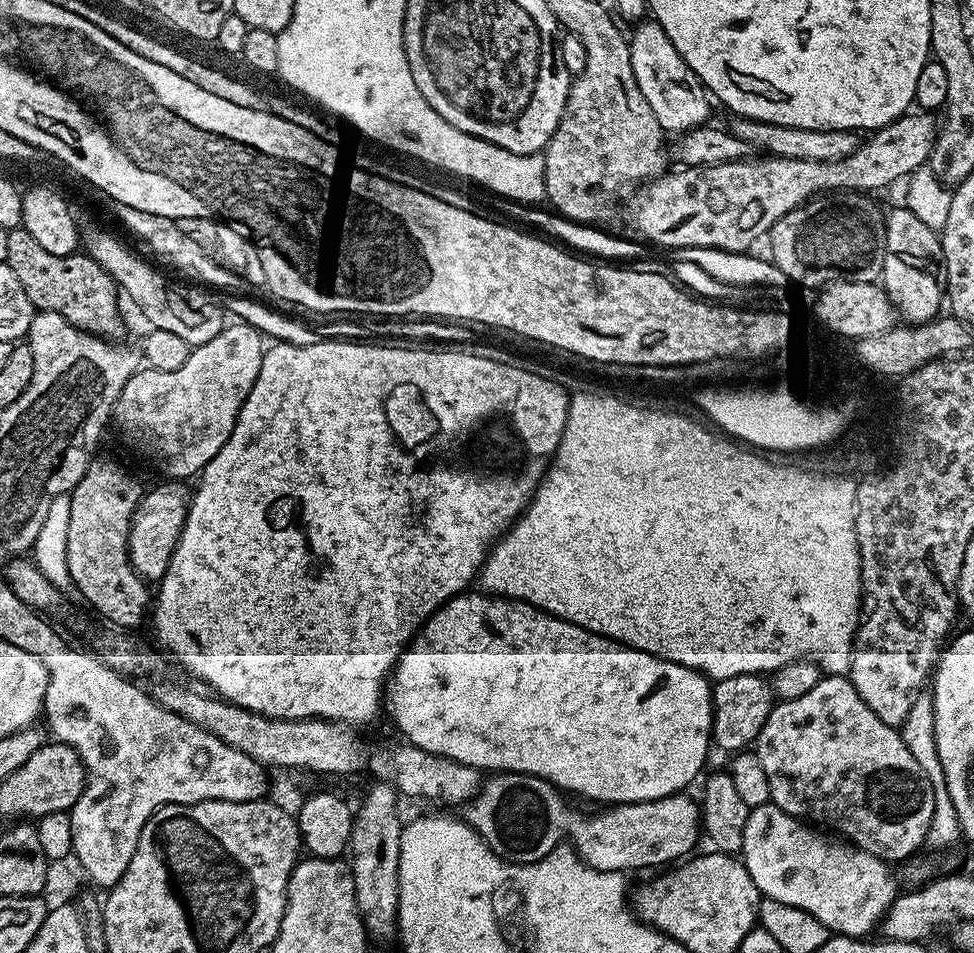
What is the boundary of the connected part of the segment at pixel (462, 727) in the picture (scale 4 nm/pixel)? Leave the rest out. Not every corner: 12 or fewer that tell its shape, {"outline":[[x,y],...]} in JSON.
{"outline":[[465,590],[386,681],[409,744],[609,805],[704,768],[712,684]]}

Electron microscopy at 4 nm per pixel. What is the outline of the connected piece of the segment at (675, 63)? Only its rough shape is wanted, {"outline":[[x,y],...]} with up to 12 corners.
{"outline":[[657,20],[630,32],[630,66],[668,134],[701,127],[709,93]]}

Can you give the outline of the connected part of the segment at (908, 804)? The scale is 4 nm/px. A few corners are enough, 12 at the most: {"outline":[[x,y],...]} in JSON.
{"outline":[[847,675],[779,701],[771,803],[885,862],[934,790]]}

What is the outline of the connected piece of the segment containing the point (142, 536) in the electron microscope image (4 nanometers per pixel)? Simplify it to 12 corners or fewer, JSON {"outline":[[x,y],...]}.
{"outline":[[169,479],[143,493],[128,560],[159,582],[186,522],[190,488]]}

